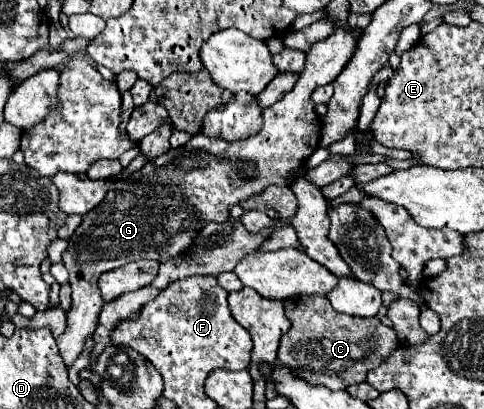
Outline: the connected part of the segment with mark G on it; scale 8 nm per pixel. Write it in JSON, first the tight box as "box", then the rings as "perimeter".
{"box":[57,28,361,366],"perimeter":[[[337,28],[329,38],[321,40],[319,44],[313,44],[313,48],[305,60],[305,68],[299,74],[293,90],[287,92],[283,96],[283,100],[279,100],[271,108],[263,110],[263,130],[259,130],[259,134],[255,134],[253,138],[239,140],[239,142],[227,142],[227,140],[197,134],[183,148],[169,150],[167,154],[159,156],[157,160],[147,162],[129,180],[111,184],[103,204],[99,204],[99,208],[93,208],[91,212],[87,212],[87,216],[83,216],[83,222],[73,232],[73,236],[69,238],[69,246],[63,252],[63,264],[69,270],[69,284],[73,288],[73,294],[71,294],[71,308],[67,312],[67,328],[57,338],[57,346],[59,346],[59,352],[67,366],[71,366],[79,358],[79,354],[83,352],[85,340],[97,328],[97,318],[103,308],[97,280],[103,272],[115,270],[123,264],[129,264],[129,262],[135,262],[141,258],[157,260],[157,262],[175,258],[177,254],[187,250],[187,246],[191,244],[191,238],[195,238],[195,234],[199,232],[199,228],[203,224],[229,220],[231,204],[239,204],[239,200],[263,192],[263,188],[267,188],[269,184],[285,186],[287,176],[293,170],[301,168],[303,162],[307,162],[307,158],[319,148],[319,132],[321,132],[321,122],[313,110],[315,104],[311,100],[311,94],[317,86],[329,84],[339,76],[339,72],[343,70],[343,66],[349,62],[349,58],[355,52],[359,34],[361,34],[361,30],[345,32],[345,30]]]}

